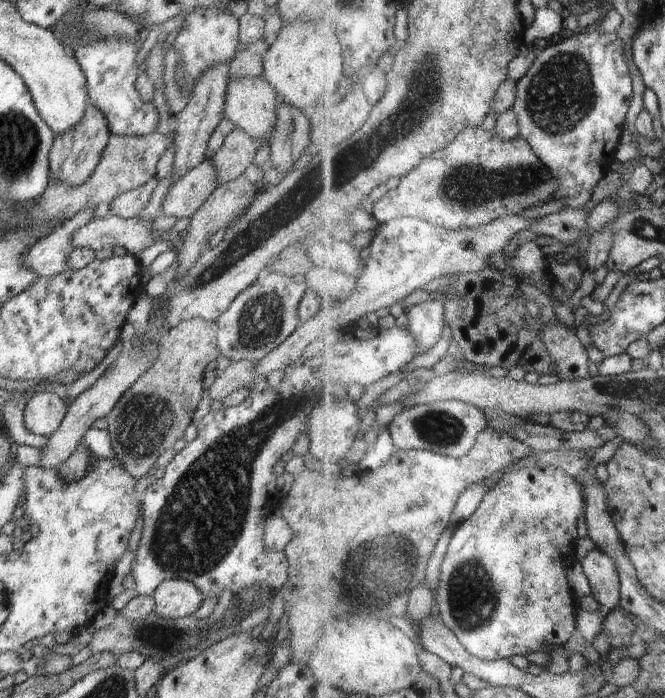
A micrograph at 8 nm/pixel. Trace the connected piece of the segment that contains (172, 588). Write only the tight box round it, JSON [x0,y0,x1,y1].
[152,578,204,619]

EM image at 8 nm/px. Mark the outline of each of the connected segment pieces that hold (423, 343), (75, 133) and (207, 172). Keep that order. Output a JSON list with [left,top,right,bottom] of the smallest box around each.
[[407,298,447,352],[49,103,111,188],[161,160,217,218]]

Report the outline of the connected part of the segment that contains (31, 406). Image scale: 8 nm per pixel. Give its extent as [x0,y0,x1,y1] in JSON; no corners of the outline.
[24,387,66,436]

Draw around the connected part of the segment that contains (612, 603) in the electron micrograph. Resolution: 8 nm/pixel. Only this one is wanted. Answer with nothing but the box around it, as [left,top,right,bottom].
[582,548,623,617]

